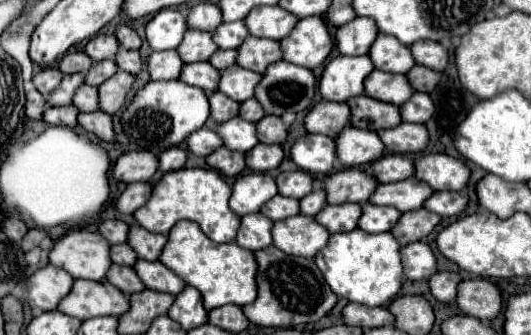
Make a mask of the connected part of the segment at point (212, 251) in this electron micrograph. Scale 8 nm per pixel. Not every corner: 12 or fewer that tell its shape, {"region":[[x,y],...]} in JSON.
{"region":[[172,226],[158,260],[206,310],[254,302],[254,254]]}

